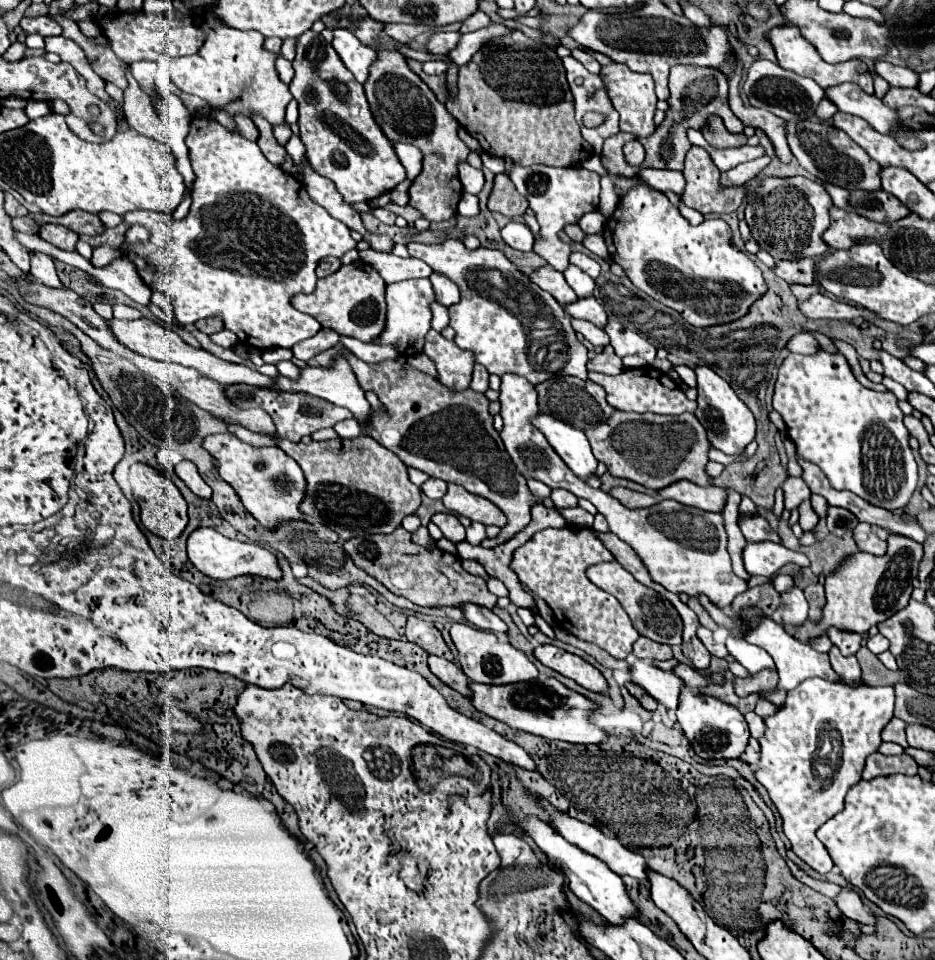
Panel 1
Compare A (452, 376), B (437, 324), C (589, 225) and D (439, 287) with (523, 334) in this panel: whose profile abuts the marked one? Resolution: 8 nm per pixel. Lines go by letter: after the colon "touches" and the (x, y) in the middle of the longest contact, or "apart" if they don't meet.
A: touches (465, 350)
B: touches (448, 317)
C: apart
D: touches (454, 283)

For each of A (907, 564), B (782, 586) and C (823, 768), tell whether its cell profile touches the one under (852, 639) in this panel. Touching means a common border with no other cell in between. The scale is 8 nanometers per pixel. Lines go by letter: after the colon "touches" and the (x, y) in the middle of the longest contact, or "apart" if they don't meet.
A: touches (842, 630)
B: apart
C: touches (842, 653)

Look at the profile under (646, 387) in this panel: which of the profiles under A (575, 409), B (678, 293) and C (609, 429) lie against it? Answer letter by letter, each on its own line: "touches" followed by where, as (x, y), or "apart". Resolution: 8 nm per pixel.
A: touches (604, 391)
B: apart
C: touches (654, 412)

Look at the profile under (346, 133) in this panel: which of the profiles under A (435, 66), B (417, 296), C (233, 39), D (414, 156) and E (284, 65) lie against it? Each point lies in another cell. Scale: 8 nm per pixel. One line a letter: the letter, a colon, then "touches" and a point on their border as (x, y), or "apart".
A: apart
B: apart
C: touches (290, 91)
D: touches (399, 160)
E: touches (293, 72)

